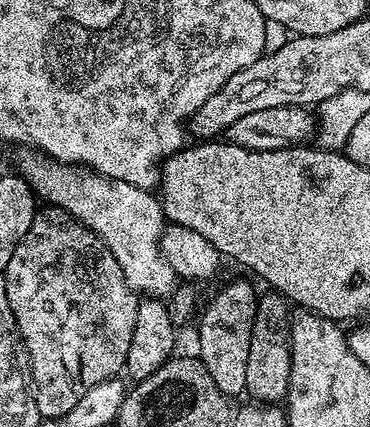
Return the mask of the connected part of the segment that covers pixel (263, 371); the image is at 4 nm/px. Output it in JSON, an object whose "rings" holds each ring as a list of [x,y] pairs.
{"rings":[[[273,290],[263,291],[258,298],[258,309],[252,326],[252,338],[248,342],[248,370],[244,370],[246,379],[245,395],[251,401],[261,402],[266,406],[274,406],[285,401],[286,391],[290,389],[292,374],[292,358],[290,357],[290,322],[292,310],[285,296]]]}

